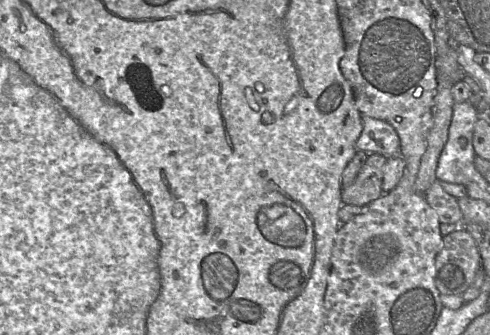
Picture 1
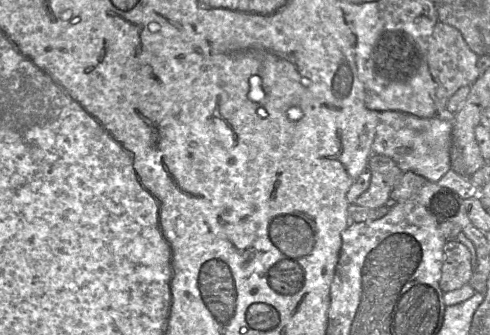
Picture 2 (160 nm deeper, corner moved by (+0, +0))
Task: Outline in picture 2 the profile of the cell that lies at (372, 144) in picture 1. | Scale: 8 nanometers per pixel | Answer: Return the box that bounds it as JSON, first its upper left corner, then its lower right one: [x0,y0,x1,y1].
[372,111,453,183]

